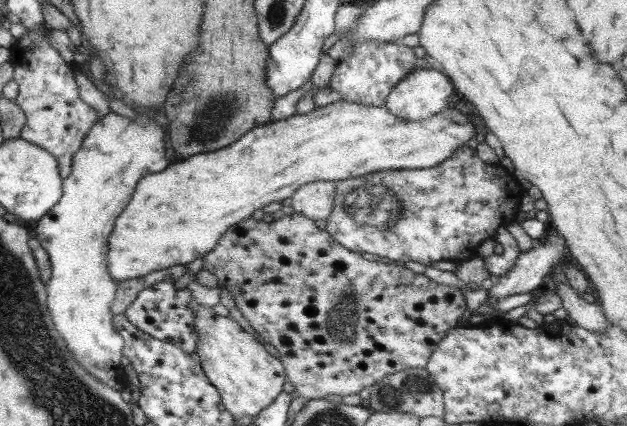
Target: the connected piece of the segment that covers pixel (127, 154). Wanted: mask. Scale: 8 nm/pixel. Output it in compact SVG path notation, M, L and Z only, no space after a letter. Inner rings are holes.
M108 113L102 118L98 118L98 122L91 127L91 130L84 136L83 143L80 144L80 149L72 155L72 166L71 174L67 178L63 178L62 189L63 194L60 195L59 202L56 206L52 207L50 211L47 212L42 218L36 221L36 228L34 232L36 233L36 240L40 245L42 250L48 253L51 266L50 278L46 281L46 305L48 312L52 316L53 324L56 330L63 337L63 341L67 345L67 348L72 352L73 356L77 360L77 363L84 369L86 369L90 376L94 376L96 380L102 382L102 384L110 385L112 388L122 388L122 370L118 368L120 366L120 348L122 344L125 344L123 337L119 333L114 332L112 328L112 323L110 322L110 312L108 312L108 306L111 306L112 302L115 300L115 294L118 290L116 283L107 268L107 239L111 235L111 230L115 226L115 220L118 218L119 214L127 206L127 202L130 200L130 196L135 192L136 183L139 183L144 176L152 175L161 171L164 171L169 167L172 161L166 160L164 157L164 133L159 127L157 122L153 119L148 119L144 116L136 114L134 119L124 119L124 117L118 117L115 113Z

